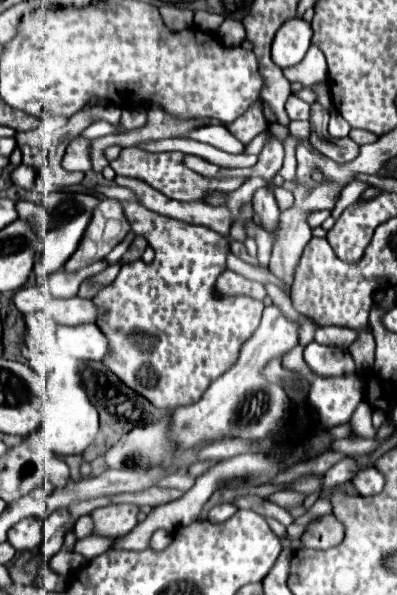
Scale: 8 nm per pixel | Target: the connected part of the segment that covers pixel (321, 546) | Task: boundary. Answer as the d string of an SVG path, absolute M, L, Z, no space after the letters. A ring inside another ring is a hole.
M322 516L322 520L308 526L302 536L302 544L314 550L326 550L344 540L344 526L334 516Z

